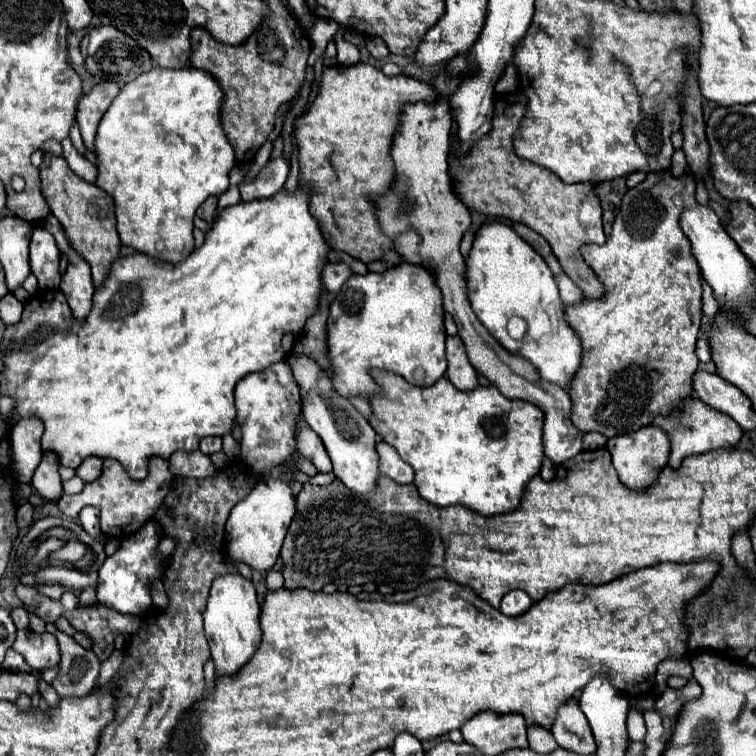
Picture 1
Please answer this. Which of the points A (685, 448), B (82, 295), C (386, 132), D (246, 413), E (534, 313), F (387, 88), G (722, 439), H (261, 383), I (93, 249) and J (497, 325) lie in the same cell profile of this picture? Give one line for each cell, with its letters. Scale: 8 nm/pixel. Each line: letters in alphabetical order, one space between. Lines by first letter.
A G
B
C F
D H
E J
I

